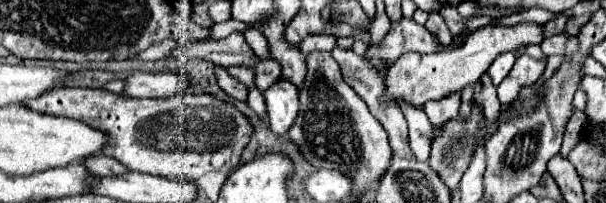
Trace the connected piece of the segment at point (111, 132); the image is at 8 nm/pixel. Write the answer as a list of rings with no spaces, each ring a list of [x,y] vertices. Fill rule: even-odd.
[[[55,88],[47,90],[47,94],[39,94],[31,102],[23,102],[33,112],[65,116],[87,126],[101,130],[107,134],[107,146],[103,146],[103,154],[119,160],[127,170],[163,176],[163,178],[183,178],[183,180],[197,180],[199,176],[219,170],[229,174],[241,160],[243,148],[249,144],[253,128],[247,118],[233,106],[209,94],[177,94],[167,100],[139,100],[139,98],[123,98],[119,94],[107,90],[93,90],[93,88]]]

